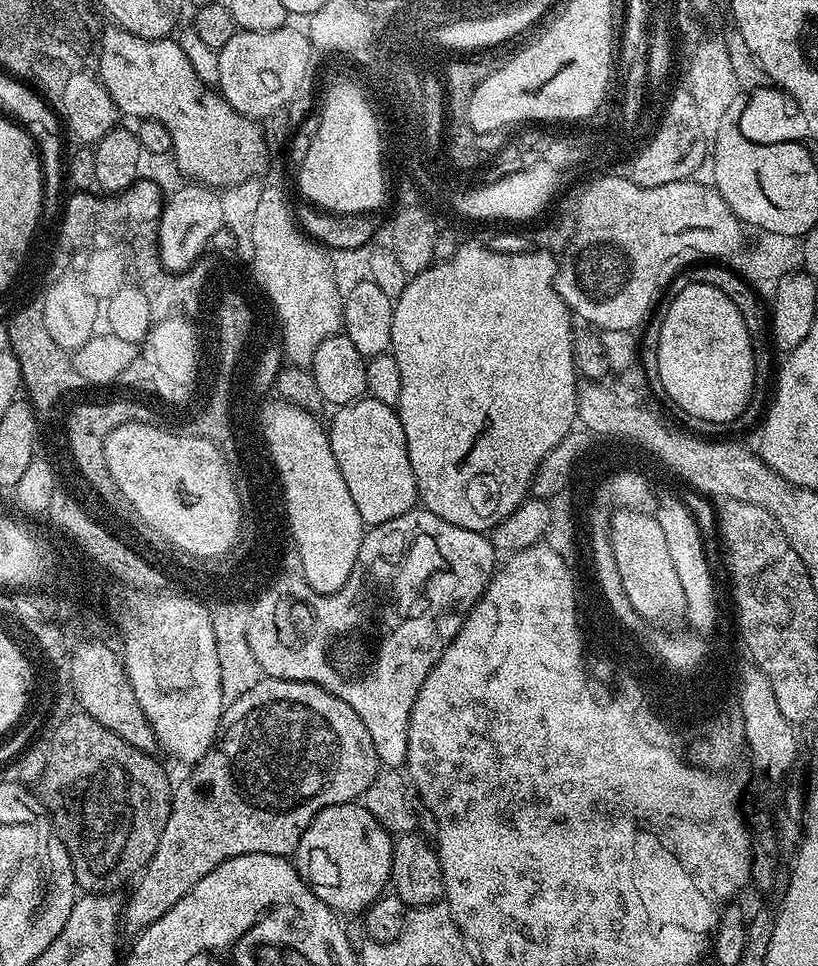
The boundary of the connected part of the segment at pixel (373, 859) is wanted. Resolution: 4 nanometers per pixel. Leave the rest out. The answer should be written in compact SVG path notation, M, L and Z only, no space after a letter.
M363 806L356 809L357 815L352 816L316 815L294 853L294 867L301 880L337 914L363 913L385 895L391 878L393 837L380 828L370 811Z

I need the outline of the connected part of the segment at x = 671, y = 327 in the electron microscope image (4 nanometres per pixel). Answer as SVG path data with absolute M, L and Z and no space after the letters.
M685 283L686 286L668 304L664 321L658 324L658 346L654 363L656 376L664 387L664 392L692 420L701 420L705 426L712 424L732 424L748 408L752 391L756 388L758 361L752 348L752 339L738 314L738 306L722 294L713 284Z

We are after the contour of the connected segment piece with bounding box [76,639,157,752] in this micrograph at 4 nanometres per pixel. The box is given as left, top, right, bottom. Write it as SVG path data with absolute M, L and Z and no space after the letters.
M99 639L97 644L88 644L88 648L80 648L80 656L76 656L76 692L80 692L80 700L84 700L92 716L100 716L104 726L108 724L106 730L114 730L114 734L140 750L151 751L157 741L156 735L152 733L138 698L134 698L134 690L124 673L117 649L113 645L112 648L103 639Z

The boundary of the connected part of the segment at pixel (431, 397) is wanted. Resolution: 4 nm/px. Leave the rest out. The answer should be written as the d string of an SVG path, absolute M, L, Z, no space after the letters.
M471 244L460 251L455 259L444 264L444 267L436 268L435 271L430 272L426 269L426 275L421 276L419 272L417 275L419 280L416 280L412 287L408 288L408 292L404 293L404 298L395 297L392 305L392 325L390 326L390 342L392 343L390 355L396 360L398 364L398 378L402 378L402 390L398 394L398 402L394 406L396 414L400 418L404 437L406 438L406 450L410 458L410 470L414 470L414 478L416 479L416 495L419 503L426 509L427 512L434 513L438 518L442 518L446 522L450 522L454 526L462 526L462 530L470 530L471 532L482 532L485 534L491 533L492 529L497 524L500 524L507 516L514 514L529 495L533 479L535 477L538 466L546 458L546 454L550 454L550 450L554 450L558 445L563 443L568 434L568 423L571 421L572 407L576 405L576 396L578 389L578 373L576 370L576 363L572 357L572 338L574 335L574 317L568 311L568 301L564 300L554 284L555 267L552 260L548 256L544 256L541 252L535 250L527 250L518 253L496 253L494 250L488 248L483 244Z

